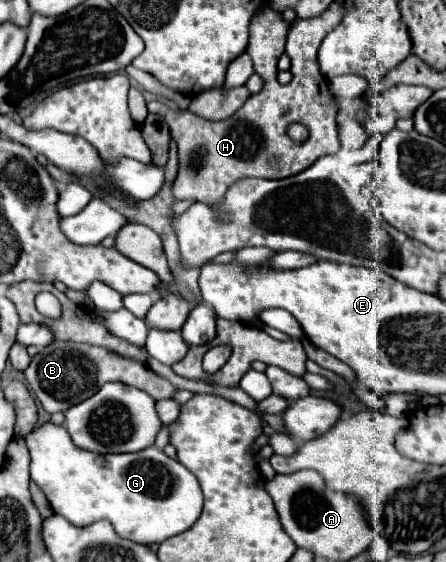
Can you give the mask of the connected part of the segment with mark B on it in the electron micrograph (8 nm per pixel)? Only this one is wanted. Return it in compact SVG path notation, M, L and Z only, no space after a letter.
M52 341L46 345L36 357L30 361L28 369L24 371L28 387L34 391L36 399L48 413L66 411L68 407L82 403L84 399L92 397L104 383L120 381L126 385L134 385L146 391L150 397L168 399L176 391L172 383L158 377L150 367L138 365L138 361L126 361L124 357L114 357L114 353L106 353L106 349L98 349L86 343L74 341Z

